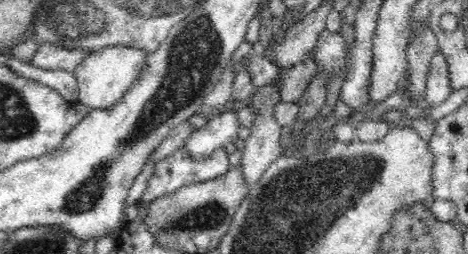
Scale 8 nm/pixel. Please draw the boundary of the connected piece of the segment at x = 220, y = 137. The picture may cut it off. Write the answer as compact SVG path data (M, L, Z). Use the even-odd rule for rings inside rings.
M225 111L213 118L202 129L193 130L184 143L184 149L193 161L209 157L221 146L229 148L229 143L239 138L242 126L235 111Z

